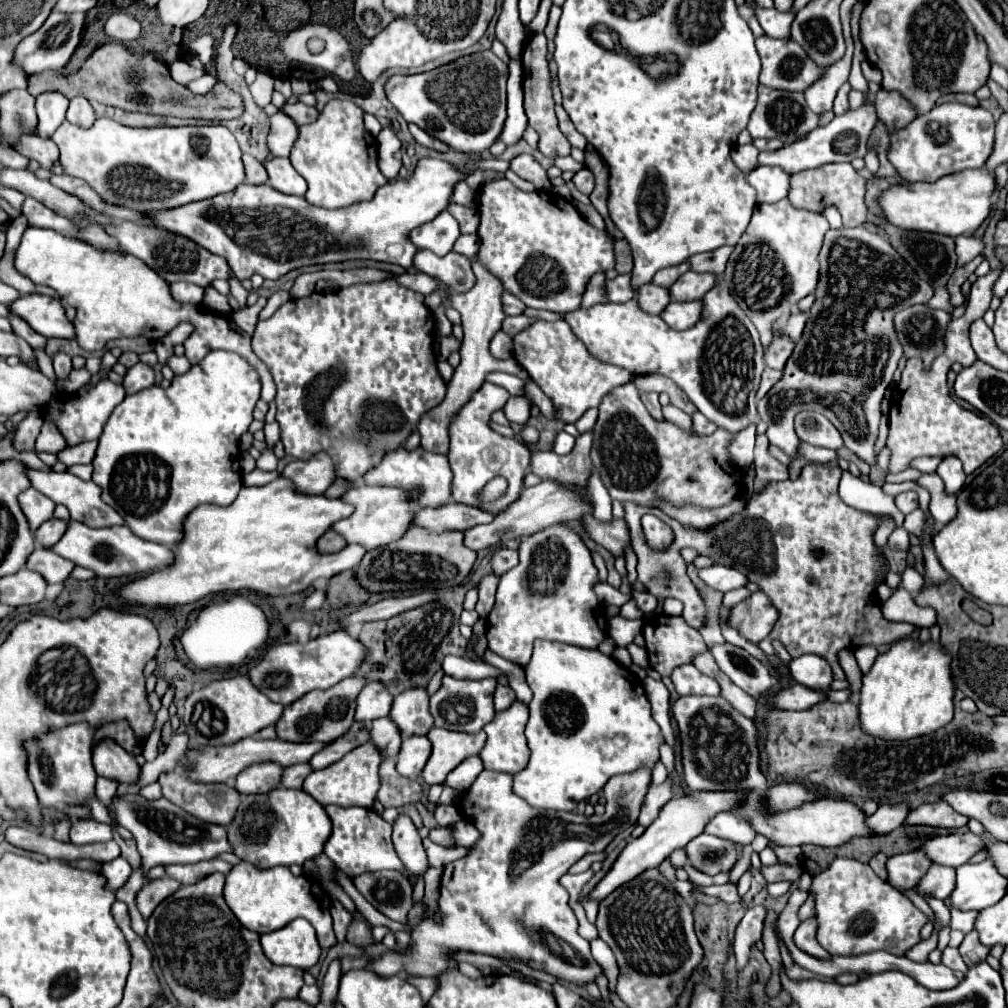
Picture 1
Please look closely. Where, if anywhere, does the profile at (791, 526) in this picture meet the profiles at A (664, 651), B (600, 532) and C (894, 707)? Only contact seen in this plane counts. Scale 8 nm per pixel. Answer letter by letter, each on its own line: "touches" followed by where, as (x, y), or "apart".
A: touches (688, 623)
B: touches (628, 531)
C: touches (898, 639)

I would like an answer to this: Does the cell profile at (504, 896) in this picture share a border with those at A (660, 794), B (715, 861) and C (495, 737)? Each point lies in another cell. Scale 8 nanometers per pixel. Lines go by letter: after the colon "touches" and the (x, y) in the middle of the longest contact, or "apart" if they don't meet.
A: touches (641, 805)
B: apart
C: touches (498, 771)

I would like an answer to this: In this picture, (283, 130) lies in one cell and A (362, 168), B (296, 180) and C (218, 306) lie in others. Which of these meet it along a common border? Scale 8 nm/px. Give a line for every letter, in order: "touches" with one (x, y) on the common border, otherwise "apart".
A: touches (294, 141)
B: touches (279, 156)
C: apart

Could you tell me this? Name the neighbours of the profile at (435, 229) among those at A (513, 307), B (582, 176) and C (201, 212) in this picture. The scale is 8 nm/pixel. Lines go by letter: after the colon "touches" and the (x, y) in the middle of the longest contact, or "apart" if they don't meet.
A: apart
B: apart
C: touches (422, 225)

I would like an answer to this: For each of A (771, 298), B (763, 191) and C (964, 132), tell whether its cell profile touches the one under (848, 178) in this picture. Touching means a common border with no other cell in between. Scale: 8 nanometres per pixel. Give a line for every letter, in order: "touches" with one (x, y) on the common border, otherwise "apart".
A: touches (802, 208)
B: touches (788, 186)
C: apart

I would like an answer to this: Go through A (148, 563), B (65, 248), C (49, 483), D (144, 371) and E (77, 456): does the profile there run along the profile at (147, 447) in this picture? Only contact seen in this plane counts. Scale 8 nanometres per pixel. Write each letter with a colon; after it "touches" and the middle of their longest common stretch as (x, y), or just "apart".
A: touches (145, 539)
B: touches (241, 357)
C: touches (108, 503)
D: touches (141, 390)
E: touches (95, 451)

